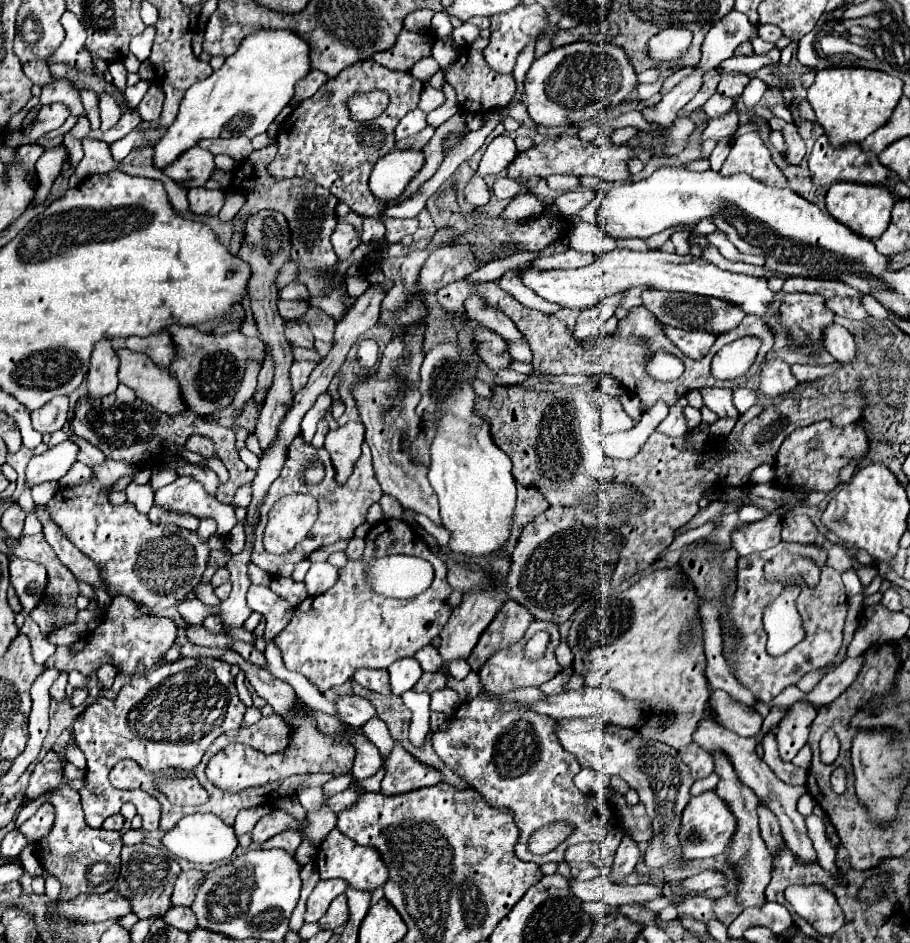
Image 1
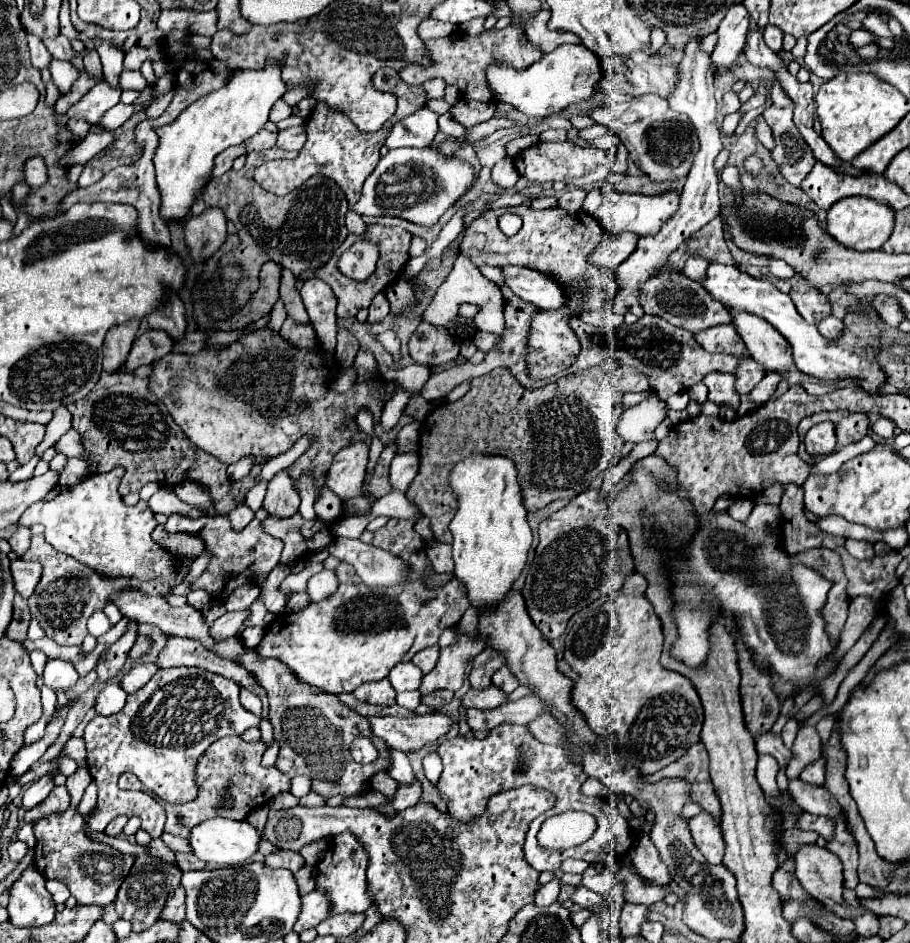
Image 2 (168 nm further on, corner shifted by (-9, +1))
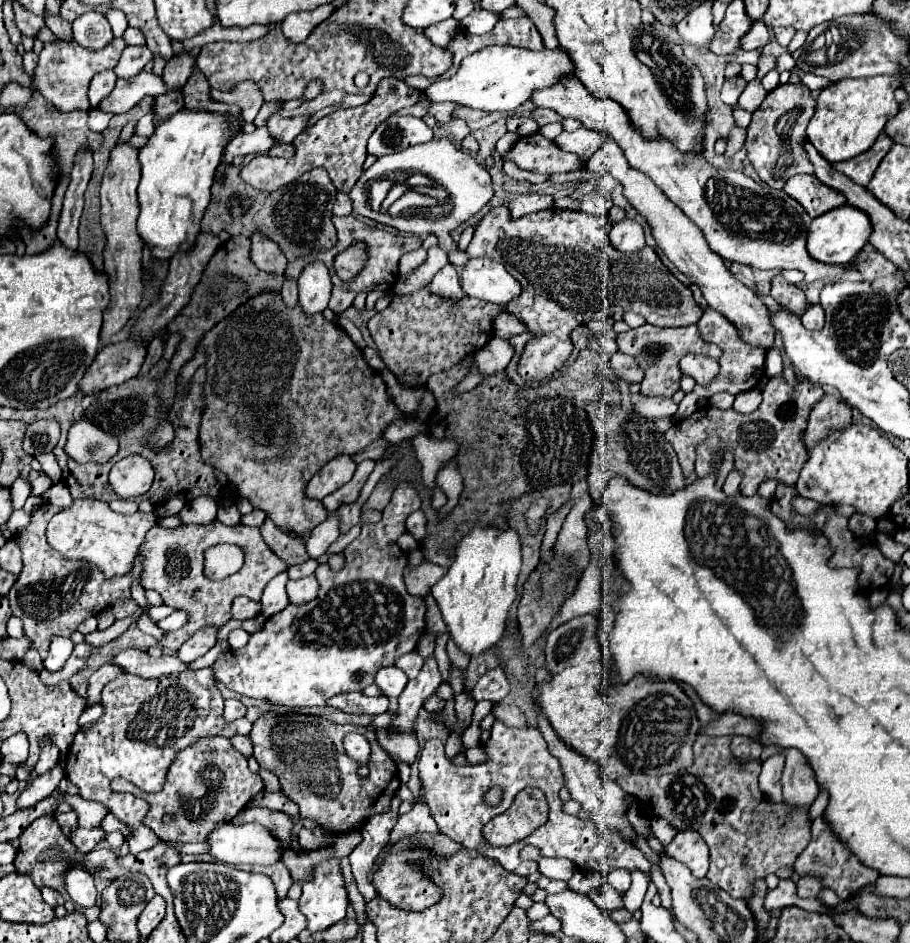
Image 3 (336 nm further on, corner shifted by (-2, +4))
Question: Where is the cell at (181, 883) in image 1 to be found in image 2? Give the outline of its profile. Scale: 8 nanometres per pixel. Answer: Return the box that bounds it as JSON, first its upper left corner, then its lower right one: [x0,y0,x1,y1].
[161,887,185,923]

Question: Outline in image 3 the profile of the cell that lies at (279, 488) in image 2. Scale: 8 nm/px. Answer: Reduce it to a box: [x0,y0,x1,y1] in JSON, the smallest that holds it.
[260,520,310,566]

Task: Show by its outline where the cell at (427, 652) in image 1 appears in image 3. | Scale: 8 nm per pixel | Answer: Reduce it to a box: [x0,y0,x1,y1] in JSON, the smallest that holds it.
[396,652,424,678]

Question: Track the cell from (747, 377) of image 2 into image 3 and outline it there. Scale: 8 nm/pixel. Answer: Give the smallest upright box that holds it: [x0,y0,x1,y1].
[674,308,766,422]

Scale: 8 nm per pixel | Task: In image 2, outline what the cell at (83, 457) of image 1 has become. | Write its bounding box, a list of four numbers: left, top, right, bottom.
[57,429,89,459]

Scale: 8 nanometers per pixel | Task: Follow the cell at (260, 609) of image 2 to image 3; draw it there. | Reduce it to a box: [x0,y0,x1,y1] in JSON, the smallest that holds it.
[190,640,230,671]

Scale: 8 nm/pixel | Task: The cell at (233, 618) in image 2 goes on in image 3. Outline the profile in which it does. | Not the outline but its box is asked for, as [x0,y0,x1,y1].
[178,628,216,664]

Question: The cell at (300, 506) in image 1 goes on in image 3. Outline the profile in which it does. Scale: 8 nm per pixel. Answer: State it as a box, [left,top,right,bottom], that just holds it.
[138,520,288,650]

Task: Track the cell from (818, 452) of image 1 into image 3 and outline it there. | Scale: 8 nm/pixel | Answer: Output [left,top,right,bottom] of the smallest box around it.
[804,396,852,448]

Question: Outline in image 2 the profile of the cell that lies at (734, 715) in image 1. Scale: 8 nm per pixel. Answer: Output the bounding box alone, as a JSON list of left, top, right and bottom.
[755,731,791,767]

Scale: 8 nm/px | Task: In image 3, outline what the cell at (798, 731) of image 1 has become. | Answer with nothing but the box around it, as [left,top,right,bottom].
[782,750,818,808]

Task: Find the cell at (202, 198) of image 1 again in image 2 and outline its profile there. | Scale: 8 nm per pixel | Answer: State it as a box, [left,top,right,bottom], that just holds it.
[185,207,227,261]

